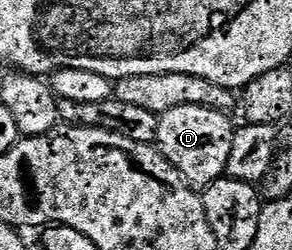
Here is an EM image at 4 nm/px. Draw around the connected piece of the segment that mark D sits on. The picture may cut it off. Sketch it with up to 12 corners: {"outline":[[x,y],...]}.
{"outline":[[224,111],[160,112],[156,146],[193,187],[226,174],[235,124]]}

